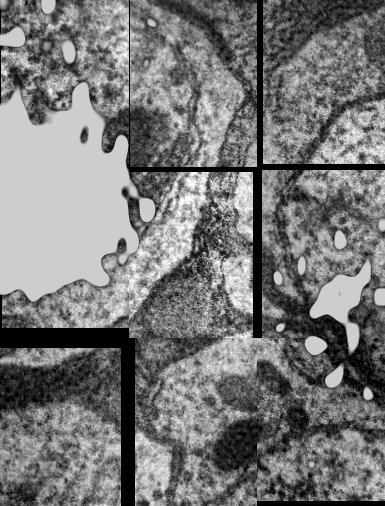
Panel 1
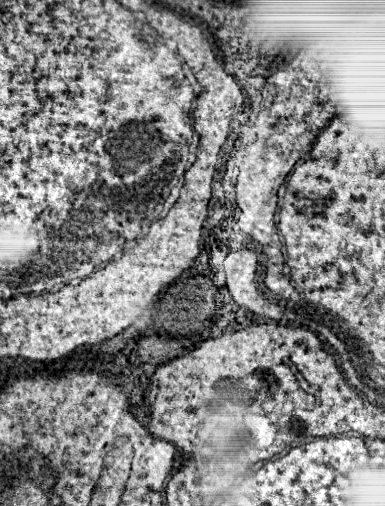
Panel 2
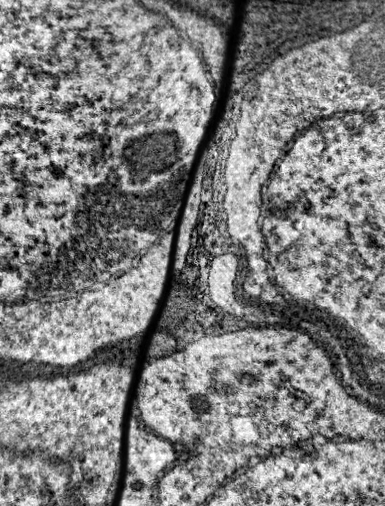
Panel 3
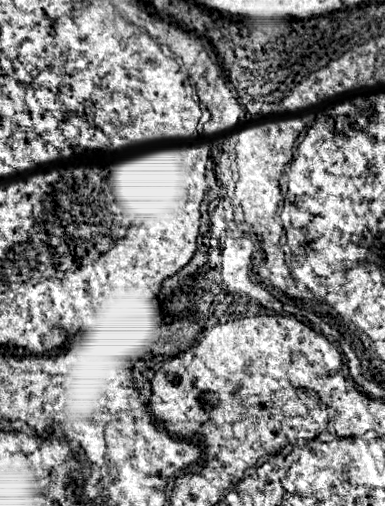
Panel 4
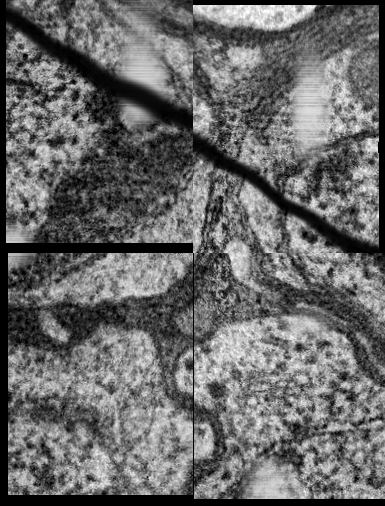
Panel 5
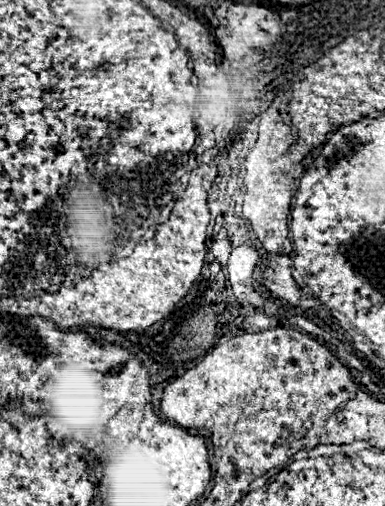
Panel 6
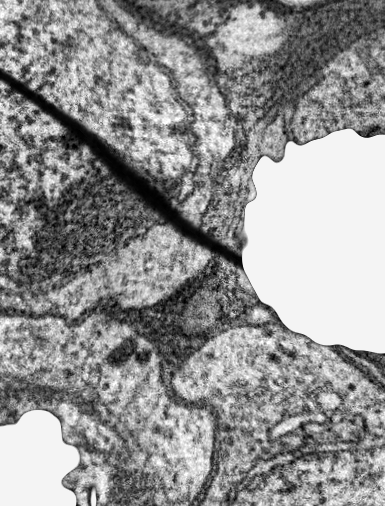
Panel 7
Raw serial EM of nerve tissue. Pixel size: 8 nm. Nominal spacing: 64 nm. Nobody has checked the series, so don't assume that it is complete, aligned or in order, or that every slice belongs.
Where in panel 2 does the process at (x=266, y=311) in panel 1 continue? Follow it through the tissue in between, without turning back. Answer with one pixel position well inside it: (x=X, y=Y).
(x=241, y=266)

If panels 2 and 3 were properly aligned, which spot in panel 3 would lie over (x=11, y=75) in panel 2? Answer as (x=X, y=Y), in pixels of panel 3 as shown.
(x=22, y=80)

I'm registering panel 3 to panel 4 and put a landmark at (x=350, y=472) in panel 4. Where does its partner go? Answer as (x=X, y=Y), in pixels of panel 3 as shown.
(x=340, y=479)

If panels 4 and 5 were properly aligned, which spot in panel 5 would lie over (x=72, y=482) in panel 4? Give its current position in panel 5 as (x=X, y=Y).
(x=87, y=470)

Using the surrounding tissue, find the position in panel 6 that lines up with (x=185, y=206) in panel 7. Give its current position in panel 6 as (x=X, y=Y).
(x=190, y=184)

